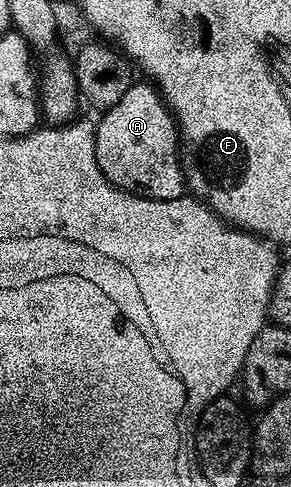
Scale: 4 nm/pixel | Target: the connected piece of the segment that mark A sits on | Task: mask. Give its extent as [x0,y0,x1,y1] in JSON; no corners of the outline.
[94,82,187,200]

